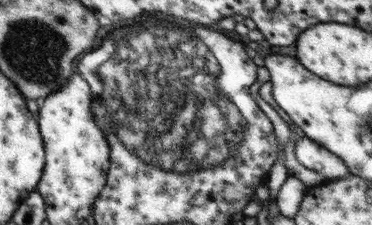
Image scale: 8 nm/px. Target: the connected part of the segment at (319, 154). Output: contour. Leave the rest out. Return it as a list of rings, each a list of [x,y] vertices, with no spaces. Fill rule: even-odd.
[[[306,136],[296,139],[294,153],[299,163],[304,165],[306,169],[322,173],[329,181],[350,174],[350,169],[339,157],[336,157],[334,153],[330,153],[321,145],[315,144]]]

